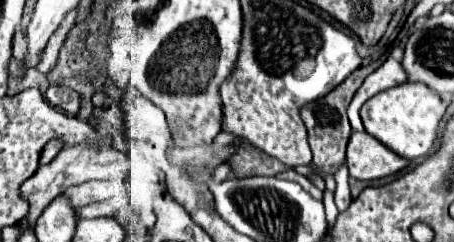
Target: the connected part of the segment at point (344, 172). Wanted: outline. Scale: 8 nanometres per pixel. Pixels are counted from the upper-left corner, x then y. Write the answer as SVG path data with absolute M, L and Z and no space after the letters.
M345 164L339 168L339 172L337 172L335 180L337 180L335 204L337 204L339 212L345 212L345 210L347 210L347 206L349 206L349 204L352 202L352 196L349 187L349 172L348 168L345 168Z

